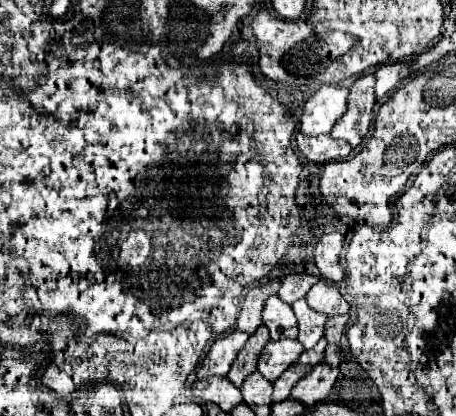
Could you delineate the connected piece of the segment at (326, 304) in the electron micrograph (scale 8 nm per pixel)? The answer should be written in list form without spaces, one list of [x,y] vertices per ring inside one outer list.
[[[318,281],[306,295],[306,303],[320,313],[326,313],[328,317],[332,315],[342,315],[350,311],[350,303],[342,297],[338,287],[328,281]]]

